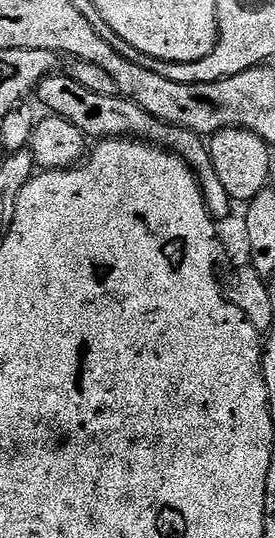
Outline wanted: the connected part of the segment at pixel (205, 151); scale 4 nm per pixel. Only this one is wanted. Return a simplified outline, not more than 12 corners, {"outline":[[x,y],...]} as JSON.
{"outline":[[69,75],[39,83],[36,100],[86,138],[126,135],[172,150],[198,177],[217,221],[233,200],[208,144],[123,96],[92,93]]}

